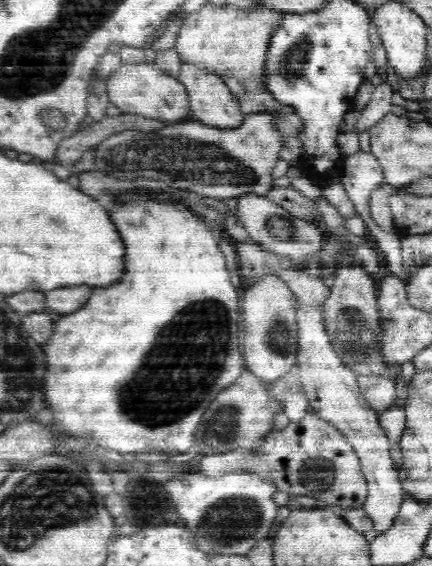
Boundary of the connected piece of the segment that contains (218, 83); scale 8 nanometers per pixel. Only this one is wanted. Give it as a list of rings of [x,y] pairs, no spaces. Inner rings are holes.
[[[183,61],[181,67],[178,68],[177,78],[187,90],[191,120],[208,124],[213,128],[237,129],[241,125],[245,116],[239,104],[235,101],[228,85],[221,79],[221,76],[216,74],[216,71],[212,71],[212,68]]]

